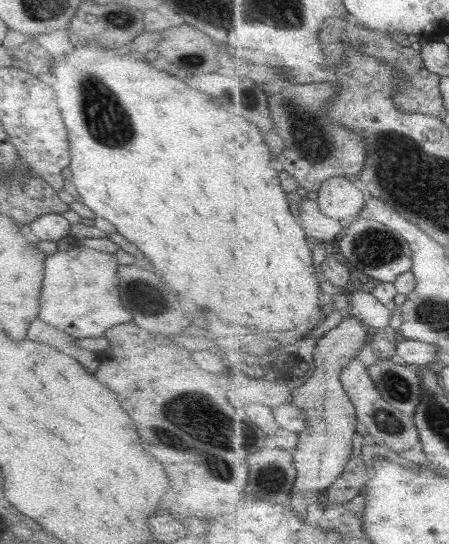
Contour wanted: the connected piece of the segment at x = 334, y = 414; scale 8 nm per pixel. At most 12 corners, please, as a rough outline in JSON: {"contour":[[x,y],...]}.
{"contour":[[351,311],[294,389],[307,423],[290,450],[291,508],[307,517],[352,458],[358,417],[341,377],[368,347]]}

